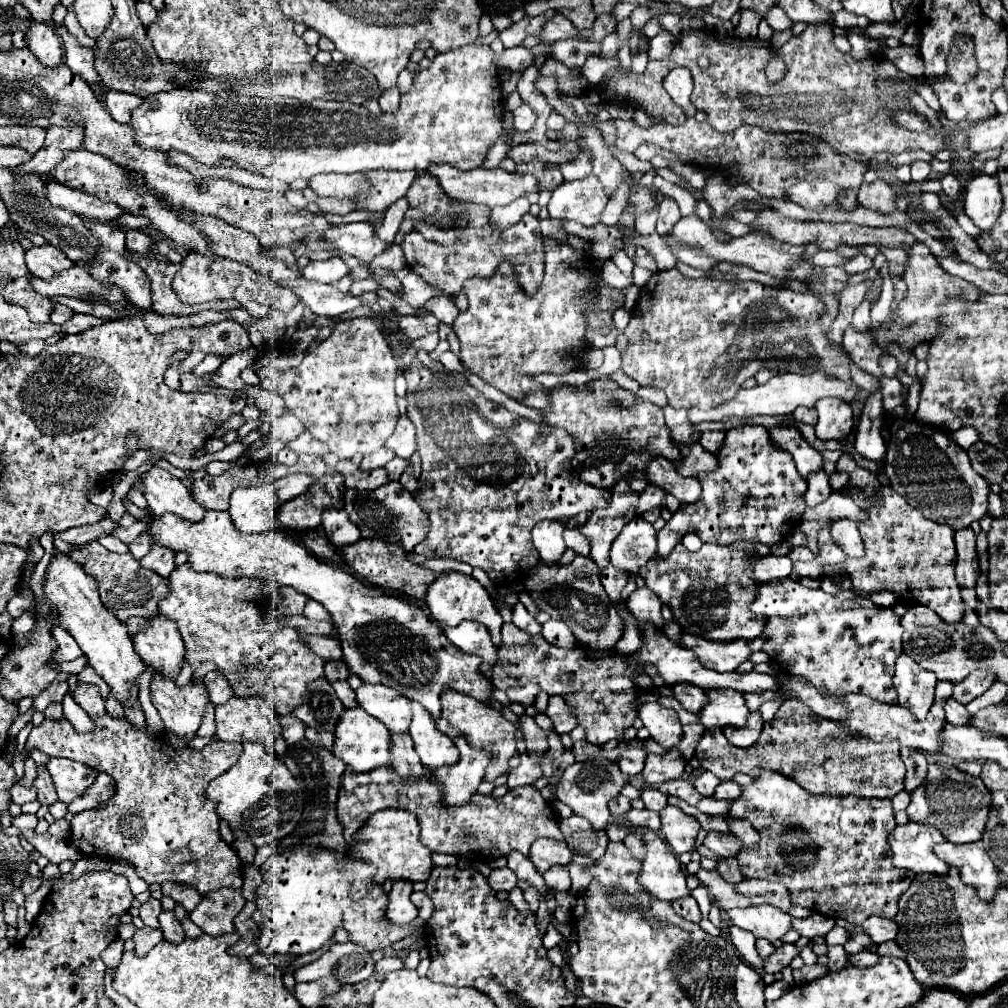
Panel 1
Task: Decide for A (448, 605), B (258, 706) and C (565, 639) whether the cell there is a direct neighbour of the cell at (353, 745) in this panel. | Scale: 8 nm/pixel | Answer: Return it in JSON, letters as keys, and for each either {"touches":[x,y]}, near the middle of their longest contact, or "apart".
{"A":"apart","B":"apart","C":"apart"}

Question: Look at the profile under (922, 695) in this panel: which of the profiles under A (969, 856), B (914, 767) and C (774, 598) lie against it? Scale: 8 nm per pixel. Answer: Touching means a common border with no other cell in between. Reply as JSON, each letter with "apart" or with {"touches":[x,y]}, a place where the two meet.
{"A":"apart","B":"apart","C":{"touches":[892,678]}}

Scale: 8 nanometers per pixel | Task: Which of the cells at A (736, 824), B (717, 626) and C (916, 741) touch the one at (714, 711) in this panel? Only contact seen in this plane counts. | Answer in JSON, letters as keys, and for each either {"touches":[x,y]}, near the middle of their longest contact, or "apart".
{"A":"apart","B":"apart","C":{"touches":[745,702]}}

